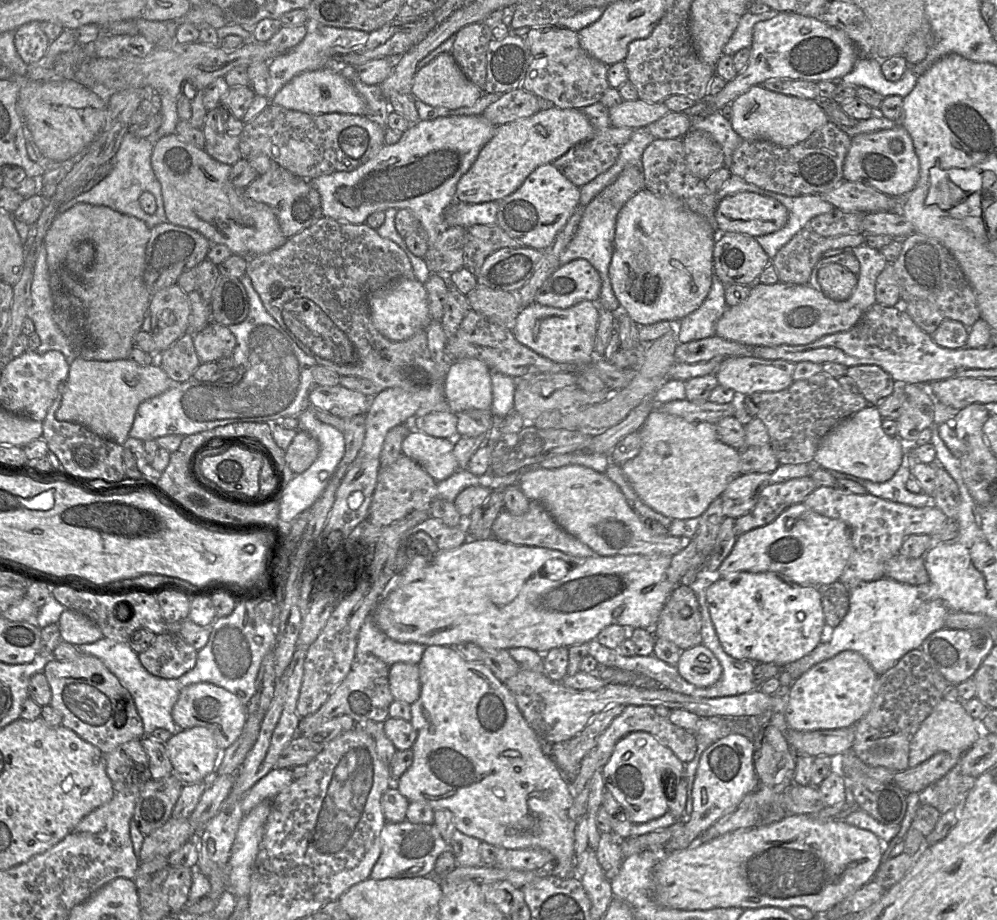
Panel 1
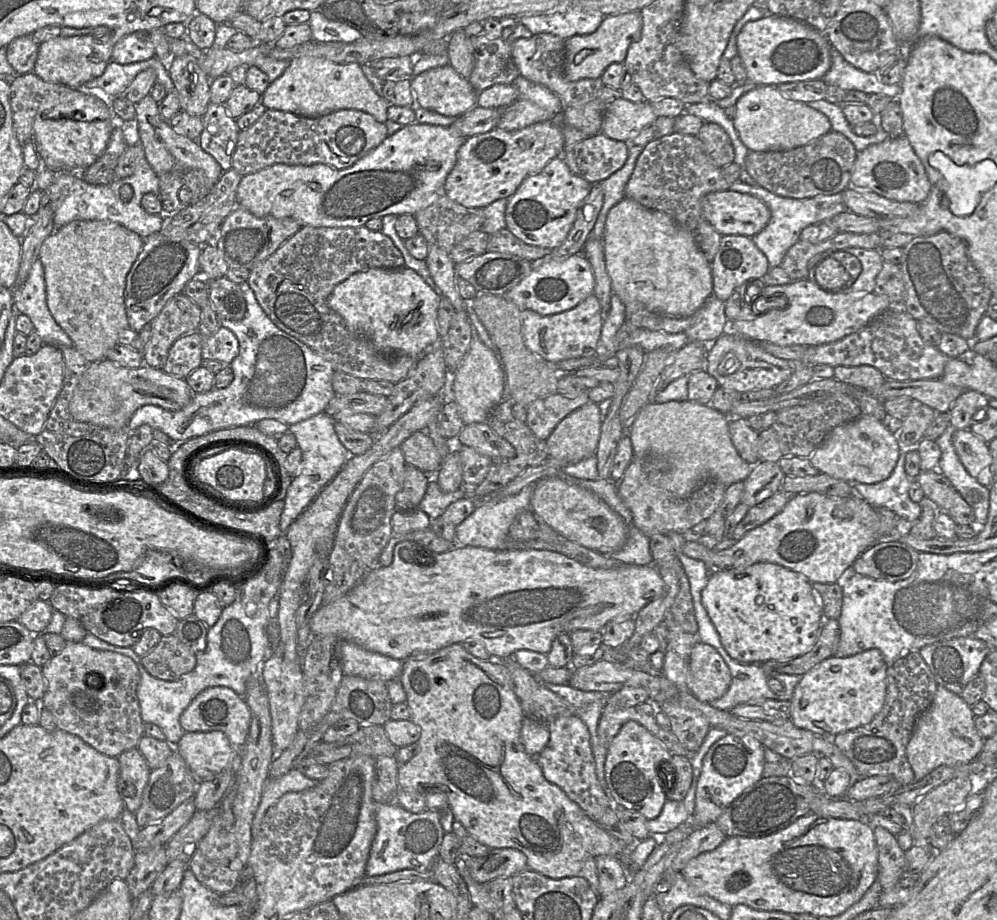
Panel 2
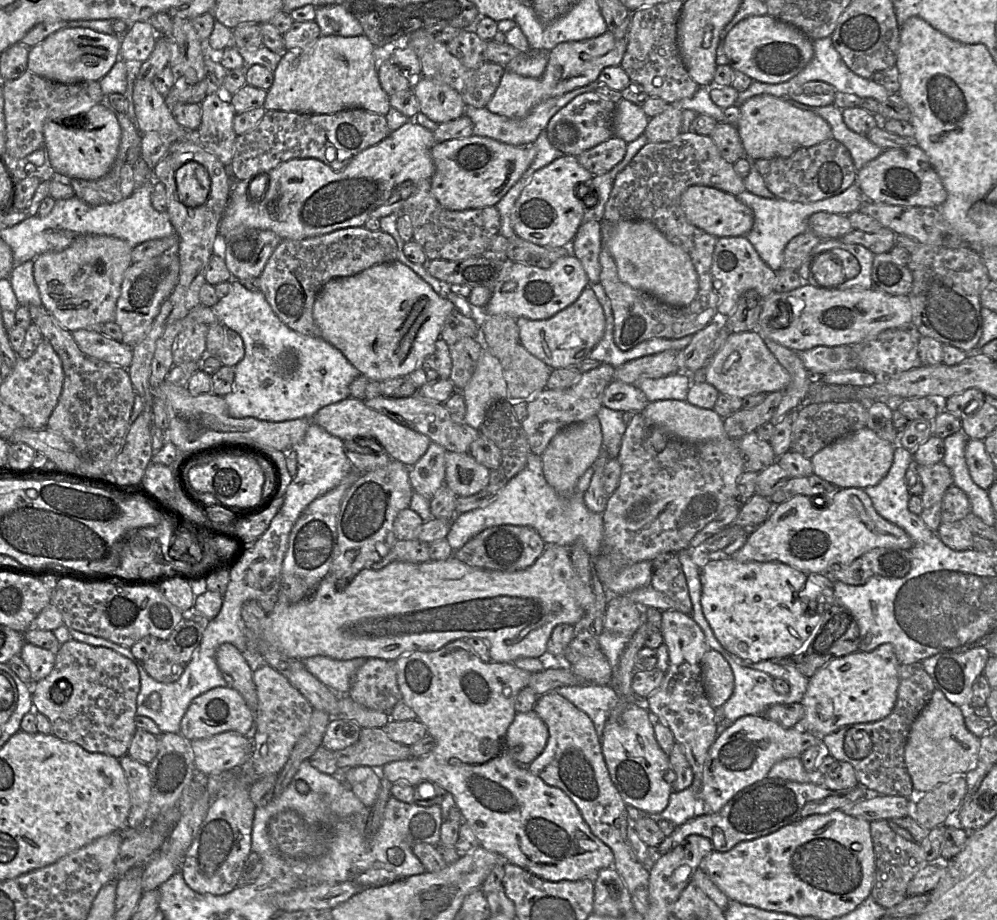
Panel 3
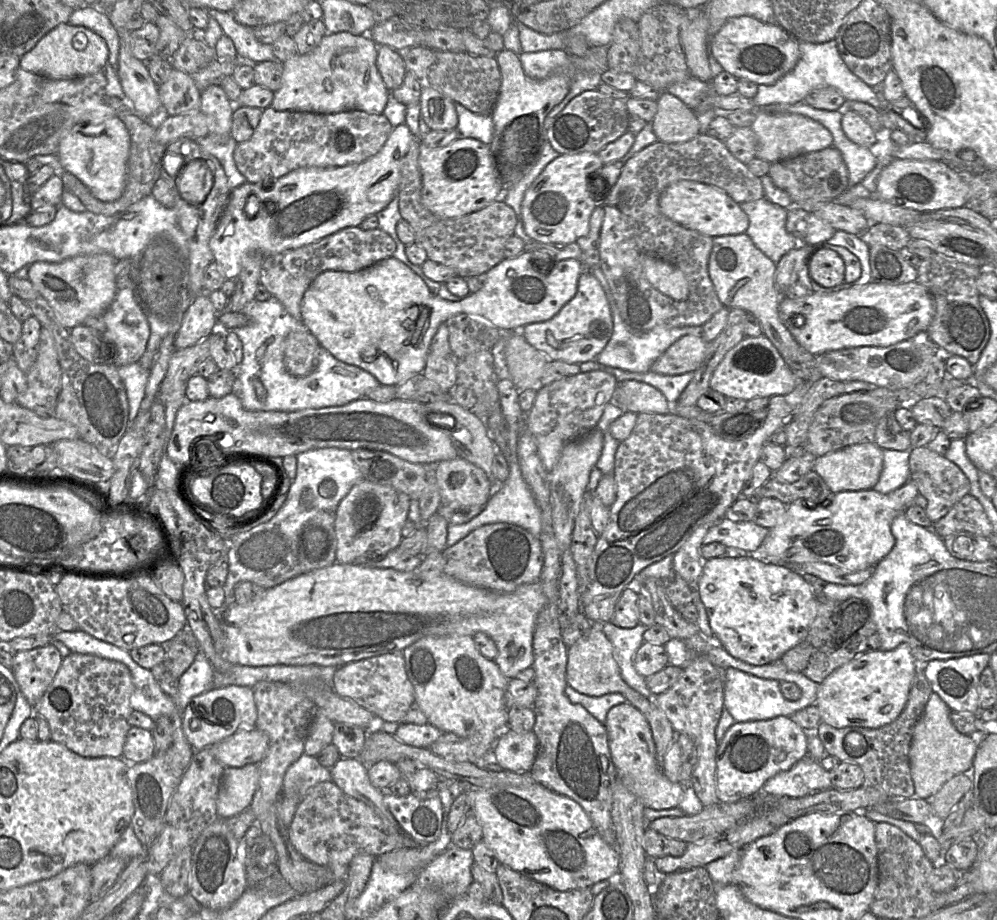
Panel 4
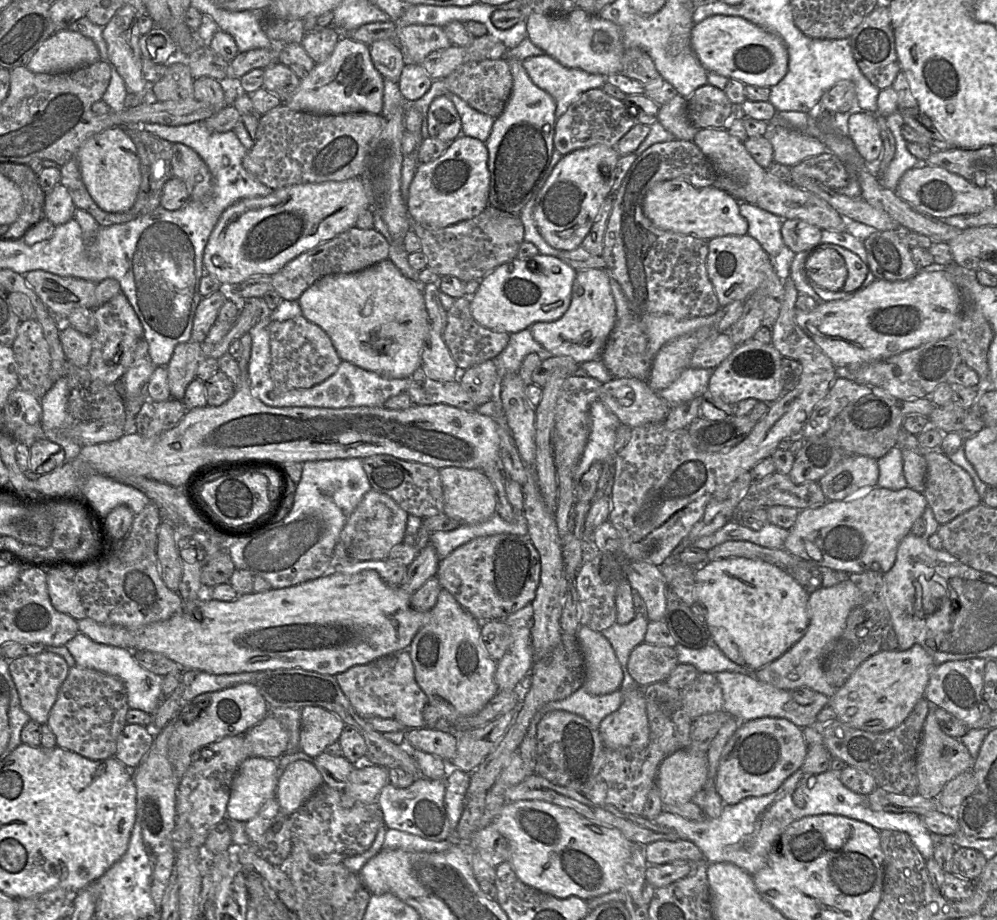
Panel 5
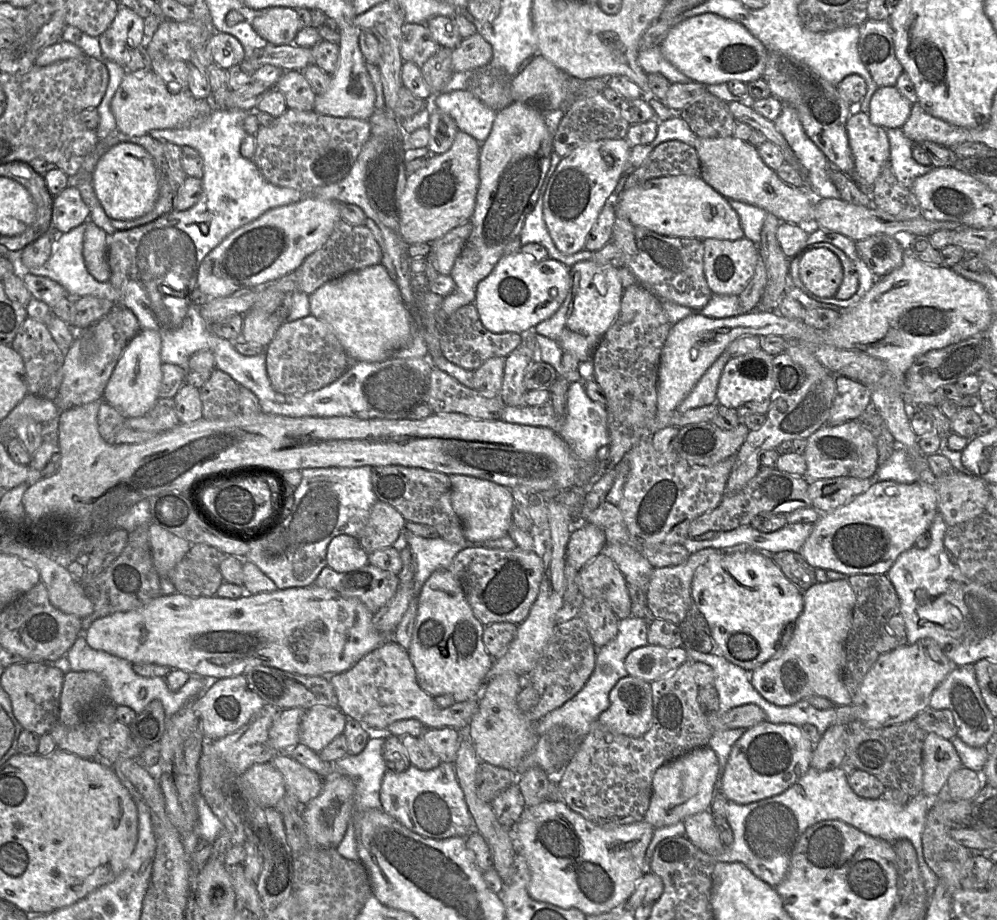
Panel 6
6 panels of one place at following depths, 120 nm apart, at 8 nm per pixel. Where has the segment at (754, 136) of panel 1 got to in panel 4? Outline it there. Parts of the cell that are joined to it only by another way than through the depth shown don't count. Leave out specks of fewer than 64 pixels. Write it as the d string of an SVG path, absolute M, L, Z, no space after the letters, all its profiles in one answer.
M756 110L755 120L751 128L758 138L756 158L766 160L769 163L823 150L832 146L833 141L831 132L825 126L800 114L766 114Z

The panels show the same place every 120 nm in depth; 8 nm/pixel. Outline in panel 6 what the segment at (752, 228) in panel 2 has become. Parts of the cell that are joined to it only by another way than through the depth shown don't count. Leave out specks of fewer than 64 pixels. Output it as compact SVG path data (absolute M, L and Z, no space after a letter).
M670 176L650 179L631 189L623 190L617 196L611 194L610 201L615 202L615 216L627 218L632 224L646 228L657 234L669 237L695 238L699 240L740 240L745 237L736 211L727 198L708 185L700 176Z

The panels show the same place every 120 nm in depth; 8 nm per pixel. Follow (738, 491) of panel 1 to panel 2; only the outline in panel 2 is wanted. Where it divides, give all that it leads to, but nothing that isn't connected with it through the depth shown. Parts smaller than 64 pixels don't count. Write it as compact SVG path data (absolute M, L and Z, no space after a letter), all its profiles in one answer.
M758 462L752 466L750 475L743 481L741 503L749 508L760 504L781 489L784 477L777 462Z

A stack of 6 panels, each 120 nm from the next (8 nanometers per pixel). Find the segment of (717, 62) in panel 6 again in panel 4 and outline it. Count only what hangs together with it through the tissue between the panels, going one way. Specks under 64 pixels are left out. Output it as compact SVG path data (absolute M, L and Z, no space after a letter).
M751 16L729 18L715 34L711 54L724 71L758 85L770 85L790 72L799 59L799 47L788 31L778 24L764 23Z

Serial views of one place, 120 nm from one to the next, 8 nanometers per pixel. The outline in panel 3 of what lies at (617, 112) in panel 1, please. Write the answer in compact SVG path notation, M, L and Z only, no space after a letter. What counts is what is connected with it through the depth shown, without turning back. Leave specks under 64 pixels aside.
M621 99L613 121L614 135L630 143L644 133L649 120L641 106Z

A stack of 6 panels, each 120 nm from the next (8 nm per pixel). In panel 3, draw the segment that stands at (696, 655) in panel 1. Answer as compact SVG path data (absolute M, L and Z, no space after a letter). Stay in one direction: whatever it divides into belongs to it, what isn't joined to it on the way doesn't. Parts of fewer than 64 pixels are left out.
M709 648L701 661L701 673L711 706L720 708L734 690L734 675L729 663L719 652Z

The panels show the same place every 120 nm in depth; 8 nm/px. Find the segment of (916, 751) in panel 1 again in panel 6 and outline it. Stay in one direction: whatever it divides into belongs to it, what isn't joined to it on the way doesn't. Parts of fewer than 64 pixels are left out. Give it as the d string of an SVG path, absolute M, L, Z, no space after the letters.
M933 732L926 733L922 748L922 792L937 796L950 774L960 767L961 759L951 741Z

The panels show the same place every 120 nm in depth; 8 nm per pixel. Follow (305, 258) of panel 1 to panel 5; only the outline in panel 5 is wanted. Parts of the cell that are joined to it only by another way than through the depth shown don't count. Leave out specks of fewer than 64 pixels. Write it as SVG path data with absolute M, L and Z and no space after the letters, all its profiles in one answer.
M351 227L333 239L289 261L281 270L271 276L273 288L282 299L298 301L302 293L320 278L331 274L360 272L388 259L389 250L389 242L375 229Z

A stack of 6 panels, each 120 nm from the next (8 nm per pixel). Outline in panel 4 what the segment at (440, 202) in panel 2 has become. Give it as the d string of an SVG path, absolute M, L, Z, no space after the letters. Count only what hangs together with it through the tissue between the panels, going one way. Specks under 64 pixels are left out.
M414 137L410 149L401 159L401 178L398 187L399 212L414 232L414 243L426 251L427 258L454 269L458 276L470 278L485 274L505 259L504 247L509 237L514 235L518 222L514 210L503 201L494 201L490 205L456 218L443 218L430 212L421 202L422 176L419 166L420 140Z

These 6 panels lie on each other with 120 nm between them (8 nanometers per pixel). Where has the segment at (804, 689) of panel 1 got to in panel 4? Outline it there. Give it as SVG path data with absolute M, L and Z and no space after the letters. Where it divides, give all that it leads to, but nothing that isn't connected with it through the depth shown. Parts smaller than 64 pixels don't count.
M900 644L889 651L865 652L833 671L819 684L815 705L820 711L821 723L835 728L861 727L876 729L895 721L904 710L916 672L916 660L910 645Z

